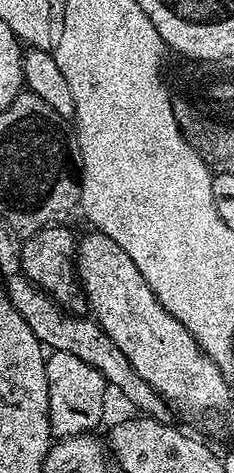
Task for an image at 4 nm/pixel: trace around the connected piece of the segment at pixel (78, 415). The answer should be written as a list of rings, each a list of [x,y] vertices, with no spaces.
[[[52,351],[45,358],[44,368],[48,378],[48,416],[53,436],[68,439],[71,435],[95,432],[104,415],[104,394],[110,391],[102,373],[69,351]]]

